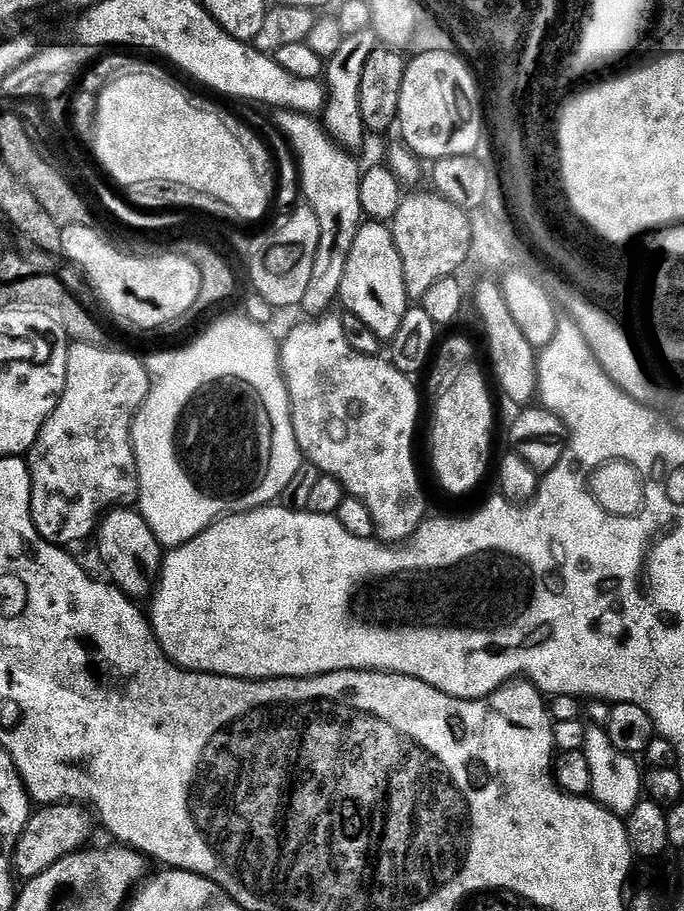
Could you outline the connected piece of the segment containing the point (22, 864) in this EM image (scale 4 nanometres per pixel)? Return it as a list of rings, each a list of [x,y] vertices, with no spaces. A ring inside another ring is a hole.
[[[76,802],[49,804],[35,809],[28,817],[24,832],[16,841],[14,849],[14,872],[25,881],[33,880],[38,874],[50,870],[54,862],[66,858],[71,852],[81,851],[89,843],[93,817],[89,809]]]

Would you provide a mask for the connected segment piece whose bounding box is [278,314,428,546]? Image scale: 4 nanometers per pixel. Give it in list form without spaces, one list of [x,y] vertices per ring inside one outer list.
[[[325,314],[319,318],[309,319],[308,324],[300,324],[285,340],[279,341],[280,349],[280,370],[284,374],[284,385],[288,391],[290,398],[290,406],[292,407],[292,425],[294,426],[294,438],[300,447],[301,457],[307,463],[313,464],[317,470],[330,478],[334,478],[344,487],[347,495],[358,498],[366,504],[366,510],[370,510],[370,518],[374,518],[374,526],[376,527],[375,539],[380,543],[389,546],[400,546],[415,536],[416,531],[420,529],[420,525],[426,519],[428,504],[424,501],[424,488],[420,485],[420,476],[416,473],[416,456],[412,453],[412,443],[416,440],[416,423],[420,420],[420,396],[416,393],[413,377],[402,374],[387,359],[380,356],[363,356],[358,354],[358,350],[354,350],[350,346],[350,342],[346,342],[344,331],[340,325],[339,319],[332,314]]]

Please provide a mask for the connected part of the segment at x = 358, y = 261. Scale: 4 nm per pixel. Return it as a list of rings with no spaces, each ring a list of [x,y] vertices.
[[[384,222],[361,223],[358,234],[354,238],[354,246],[350,246],[350,254],[346,258],[346,272],[342,274],[339,303],[354,313],[366,324],[381,342],[391,341],[394,334],[398,334],[398,325],[410,307],[406,294],[406,282],[402,274],[402,258],[398,258],[398,246],[394,246],[391,227]]]

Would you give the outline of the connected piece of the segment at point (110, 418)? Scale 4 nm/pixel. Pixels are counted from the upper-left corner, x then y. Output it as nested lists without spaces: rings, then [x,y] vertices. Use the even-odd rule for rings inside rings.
[[[73,343],[69,347],[68,361],[66,362],[66,386],[64,387],[62,398],[58,402],[58,406],[54,406],[50,418],[46,418],[46,422],[34,442],[34,446],[26,454],[28,469],[30,470],[30,482],[32,483],[32,521],[38,530],[38,534],[42,534],[42,538],[46,538],[52,544],[72,546],[68,544],[76,544],[79,540],[86,539],[91,532],[93,535],[97,531],[102,517],[109,510],[132,506],[139,501],[140,475],[136,469],[136,455],[132,449],[132,421],[135,420],[137,412],[144,405],[147,393],[148,366],[143,359],[139,360],[134,353],[119,352],[115,346],[99,348],[89,344]]]

